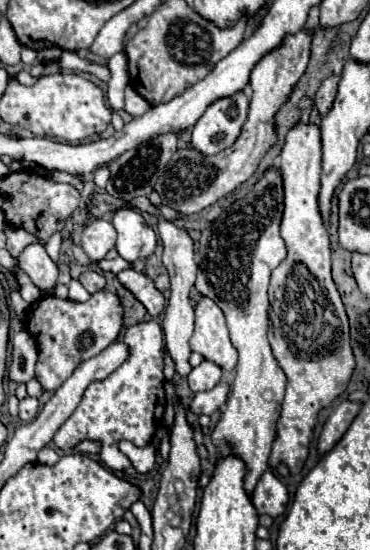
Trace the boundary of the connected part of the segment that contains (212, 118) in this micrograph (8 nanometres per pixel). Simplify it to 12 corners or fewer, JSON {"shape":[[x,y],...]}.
{"shape":[[243,92],[213,102],[195,122],[191,146],[203,156],[241,134]]}

